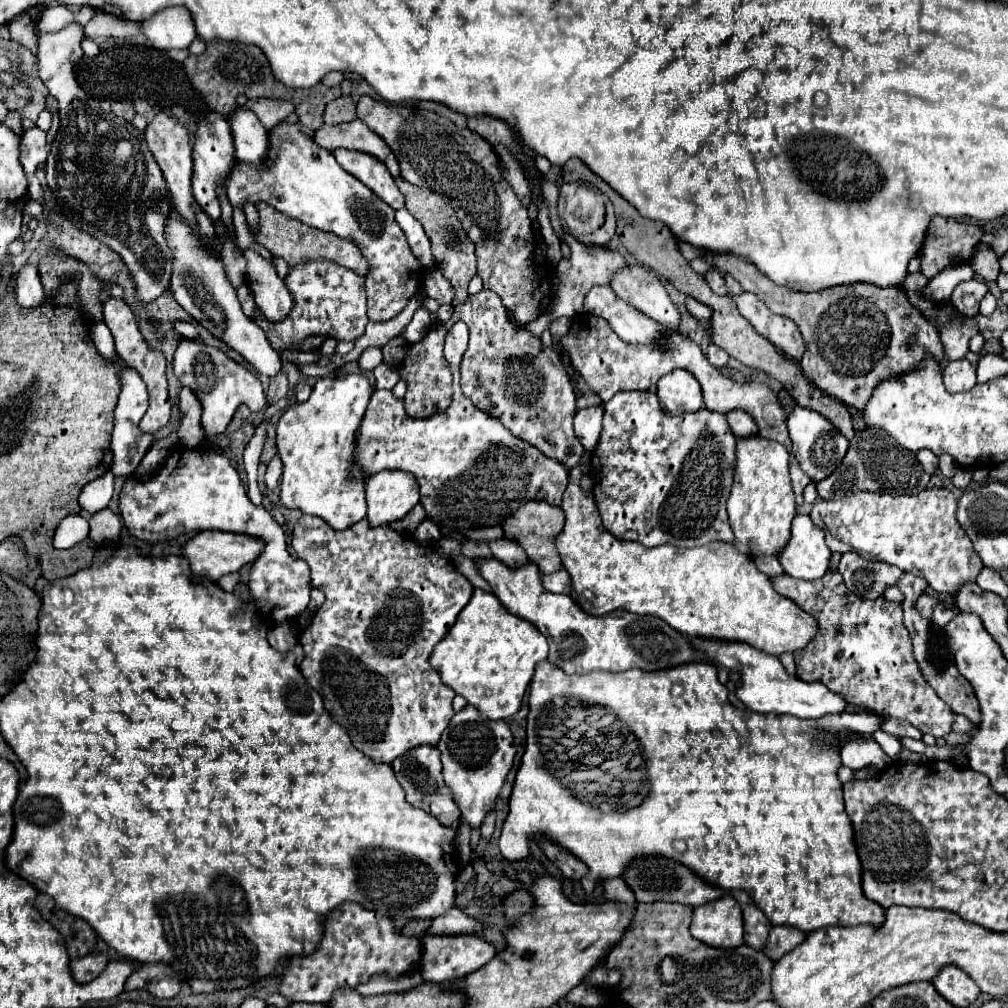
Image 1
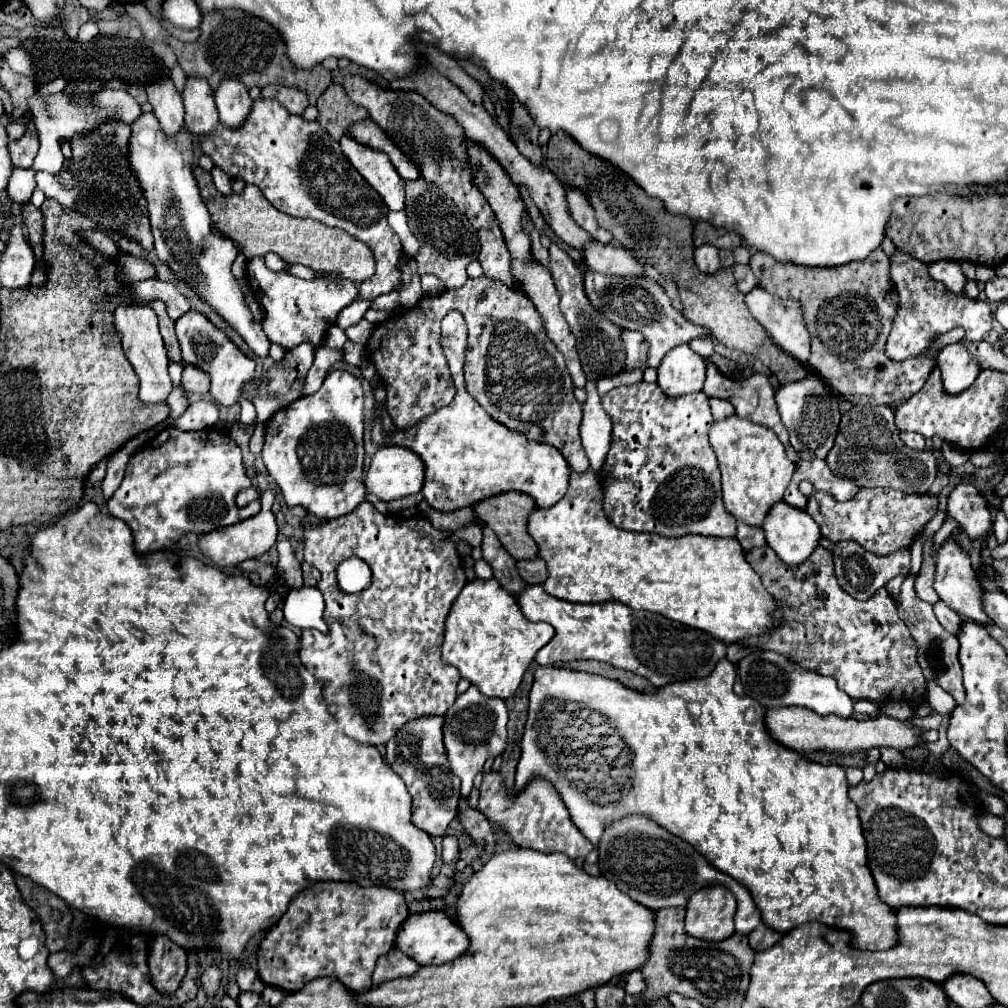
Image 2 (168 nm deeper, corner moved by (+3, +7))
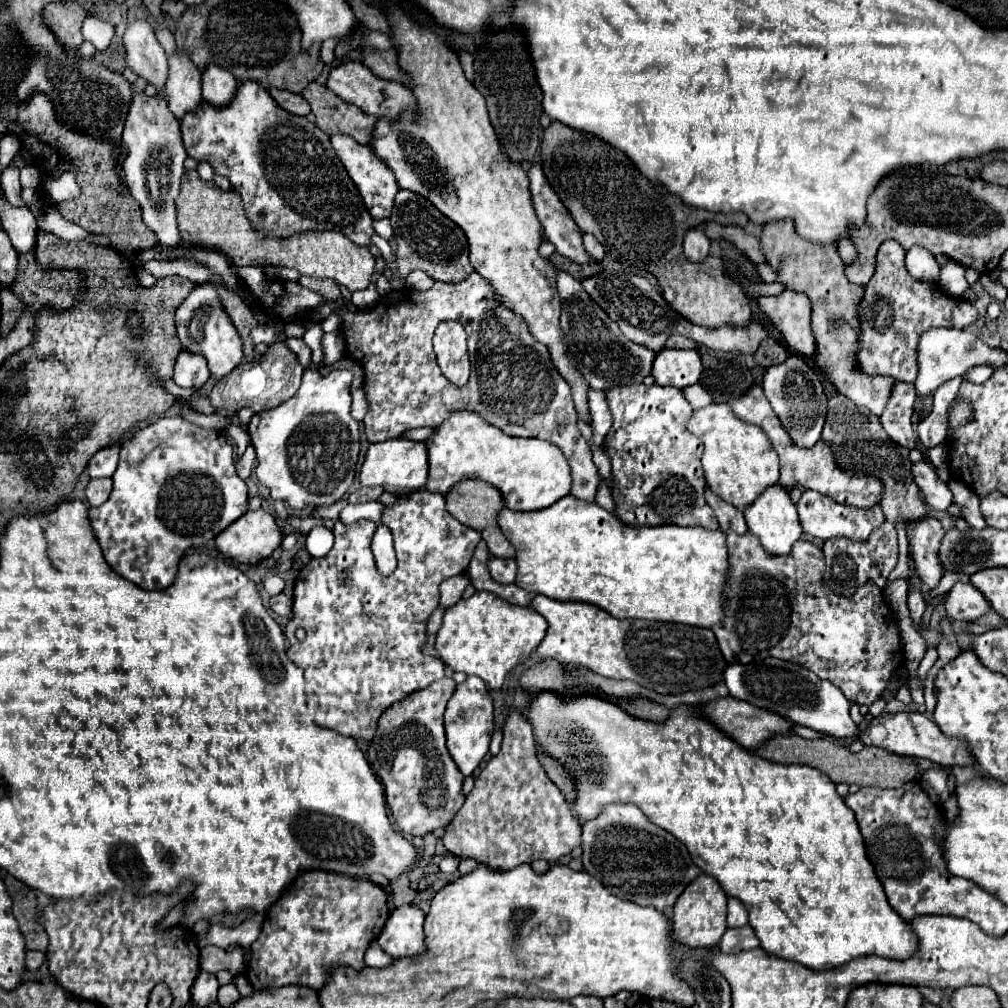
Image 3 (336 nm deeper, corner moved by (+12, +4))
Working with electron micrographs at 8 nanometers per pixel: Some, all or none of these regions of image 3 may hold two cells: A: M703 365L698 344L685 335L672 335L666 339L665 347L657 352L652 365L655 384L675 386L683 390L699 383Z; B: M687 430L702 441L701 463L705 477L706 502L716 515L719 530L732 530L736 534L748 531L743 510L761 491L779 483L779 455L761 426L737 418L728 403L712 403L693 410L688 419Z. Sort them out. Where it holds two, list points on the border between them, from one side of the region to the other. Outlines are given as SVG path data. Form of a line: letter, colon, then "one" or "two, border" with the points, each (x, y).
A: two, border (665, 347), (681, 348), (697, 348)
B: two, border (706, 483), (718, 496), (742, 511)

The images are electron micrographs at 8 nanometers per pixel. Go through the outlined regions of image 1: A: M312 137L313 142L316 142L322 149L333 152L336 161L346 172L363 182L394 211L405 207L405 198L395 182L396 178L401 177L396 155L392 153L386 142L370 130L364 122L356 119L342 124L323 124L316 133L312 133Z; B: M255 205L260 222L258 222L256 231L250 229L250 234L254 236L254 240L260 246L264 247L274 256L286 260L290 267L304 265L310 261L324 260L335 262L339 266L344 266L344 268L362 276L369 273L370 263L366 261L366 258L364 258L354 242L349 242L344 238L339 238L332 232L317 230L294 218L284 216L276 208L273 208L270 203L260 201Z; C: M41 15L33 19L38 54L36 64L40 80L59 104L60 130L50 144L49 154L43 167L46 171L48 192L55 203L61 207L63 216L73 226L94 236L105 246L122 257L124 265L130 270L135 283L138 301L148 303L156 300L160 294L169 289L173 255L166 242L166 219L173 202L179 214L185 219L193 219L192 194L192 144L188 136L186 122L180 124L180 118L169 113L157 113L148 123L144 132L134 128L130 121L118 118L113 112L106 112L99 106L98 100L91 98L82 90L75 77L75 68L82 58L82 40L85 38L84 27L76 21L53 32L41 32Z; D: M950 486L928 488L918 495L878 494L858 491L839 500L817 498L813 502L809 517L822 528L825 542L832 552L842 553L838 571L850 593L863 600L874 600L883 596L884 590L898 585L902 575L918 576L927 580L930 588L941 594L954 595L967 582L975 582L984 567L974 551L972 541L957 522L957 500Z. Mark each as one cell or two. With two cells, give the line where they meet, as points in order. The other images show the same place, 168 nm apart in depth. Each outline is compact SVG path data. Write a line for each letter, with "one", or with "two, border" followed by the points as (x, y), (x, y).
A: two, border (332, 151), (337, 148), (345, 148), (370, 153), (382, 162), (394, 179)
B: one
C: two, border (144, 132), (143, 135), (147, 148), (165, 180), (167, 192), (172, 201)
D: two, border (842, 553), (853, 550), (866, 559), (895, 565), (904, 573)

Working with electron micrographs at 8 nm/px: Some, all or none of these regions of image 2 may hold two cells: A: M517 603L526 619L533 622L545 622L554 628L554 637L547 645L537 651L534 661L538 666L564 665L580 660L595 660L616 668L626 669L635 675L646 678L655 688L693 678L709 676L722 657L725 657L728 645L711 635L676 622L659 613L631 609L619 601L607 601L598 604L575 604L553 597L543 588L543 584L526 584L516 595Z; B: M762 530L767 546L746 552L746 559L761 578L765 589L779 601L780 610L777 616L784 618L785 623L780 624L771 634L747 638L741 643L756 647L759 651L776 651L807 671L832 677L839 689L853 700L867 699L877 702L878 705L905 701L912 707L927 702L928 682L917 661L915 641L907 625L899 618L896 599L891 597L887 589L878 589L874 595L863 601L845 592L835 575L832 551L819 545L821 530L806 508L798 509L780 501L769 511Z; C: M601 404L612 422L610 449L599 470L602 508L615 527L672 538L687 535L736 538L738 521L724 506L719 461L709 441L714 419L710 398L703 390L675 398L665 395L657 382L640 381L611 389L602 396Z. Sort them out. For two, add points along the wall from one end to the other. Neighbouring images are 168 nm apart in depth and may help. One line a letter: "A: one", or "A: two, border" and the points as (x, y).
A: one
B: two, border (767, 546), (784, 562), (792, 565), (804, 562), (820, 546)
C: one

